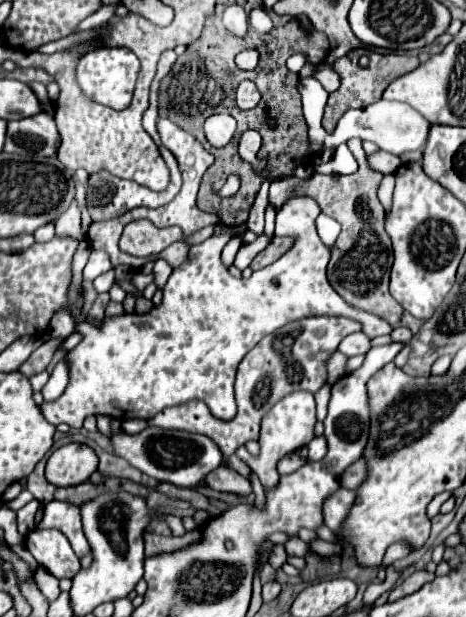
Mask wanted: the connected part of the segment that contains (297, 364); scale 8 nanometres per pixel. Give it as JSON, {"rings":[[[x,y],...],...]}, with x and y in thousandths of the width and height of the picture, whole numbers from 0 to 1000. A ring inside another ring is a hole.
{"rings":[[[663,512],[637,522],[612,525],[586,541],[569,545],[513,590],[504,642],[509,642],[509,674],[496,684],[470,684],[438,652],[397,652],[393,658],[371,658],[341,668],[333,677],[279,677],[262,684],[264,695],[277,703],[294,703],[315,690],[376,694],[399,700],[427,700],[448,707],[479,733],[496,739],[513,723],[534,713],[556,710],[560,677],[616,639],[659,632],[676,639],[702,619],[702,580],[727,564],[732,548],[770,538],[775,525],[740,512]]]}

